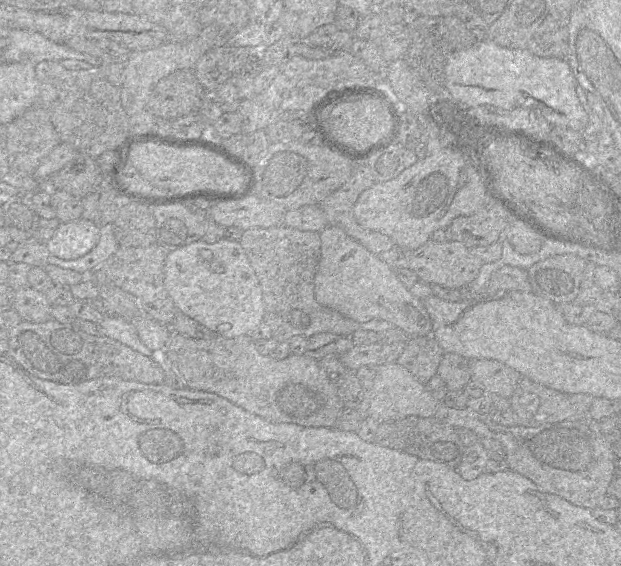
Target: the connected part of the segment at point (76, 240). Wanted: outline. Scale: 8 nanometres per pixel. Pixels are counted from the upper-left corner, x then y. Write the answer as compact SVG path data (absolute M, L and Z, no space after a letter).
M81 217L60 223L46 247L54 257L74 260L89 253L97 245L99 237L100 227Z

